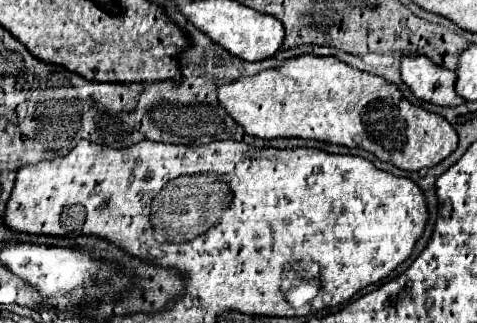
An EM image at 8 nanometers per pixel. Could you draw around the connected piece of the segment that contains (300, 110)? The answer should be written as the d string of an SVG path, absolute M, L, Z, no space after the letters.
M301 54L301 56L293 56L293 58L287 58L283 60L281 66L277 68L269 68L269 70L263 70L259 72L257 76L247 76L247 78L239 78L239 80L233 80L233 82L219 82L219 78L215 80L215 86L217 86L217 100L219 100L219 106L223 106L231 118L243 126L243 130L251 136L259 136L259 138L315 138L315 140L323 140L323 142L331 142L331 144L343 144L343 146L349 146L349 148L363 148L367 152L373 152L379 160L383 162L391 162L395 164L397 168L403 168L403 170L409 170L409 172L415 172L415 170L421 170L421 168L431 168L435 164L439 164L441 160L445 160L455 148L457 148L457 132L453 130L453 126L439 114L435 112L429 112L421 106L413 106L401 92L395 84L387 82L385 78L381 76L375 76L375 74L369 74L369 72L361 72L349 64L345 64L343 60L339 60L337 56L315 56L315 54Z

